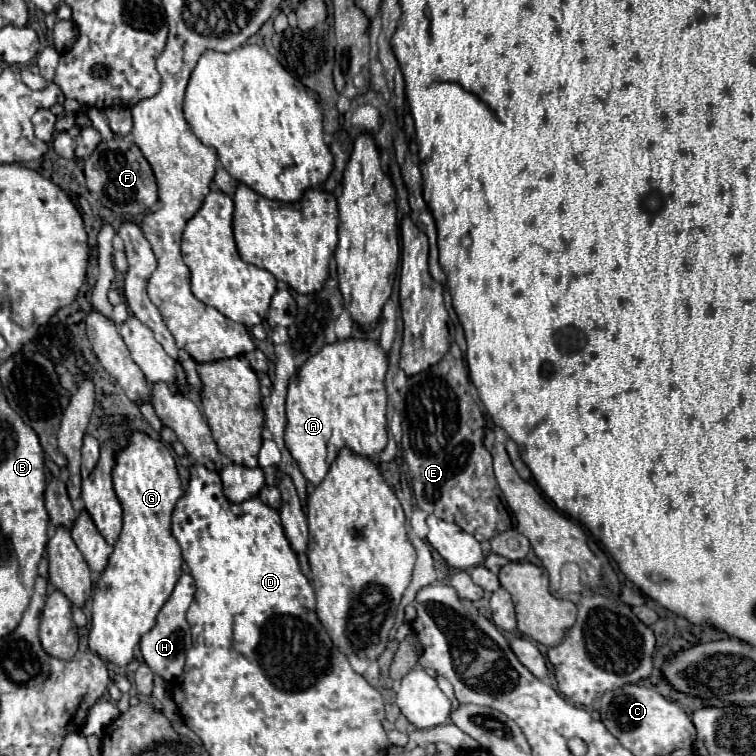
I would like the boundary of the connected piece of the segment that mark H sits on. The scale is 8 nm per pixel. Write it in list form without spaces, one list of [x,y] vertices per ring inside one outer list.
[[[183,573],[179,577],[169,601],[159,611],[155,627],[141,637],[141,653],[143,653],[145,663],[149,665],[149,669],[155,675],[163,677],[165,681],[173,681],[175,677],[179,677],[183,673],[185,655],[191,649],[191,629],[189,629],[189,623],[185,621],[185,613],[193,601],[193,595],[195,595],[195,581],[189,573]]]

